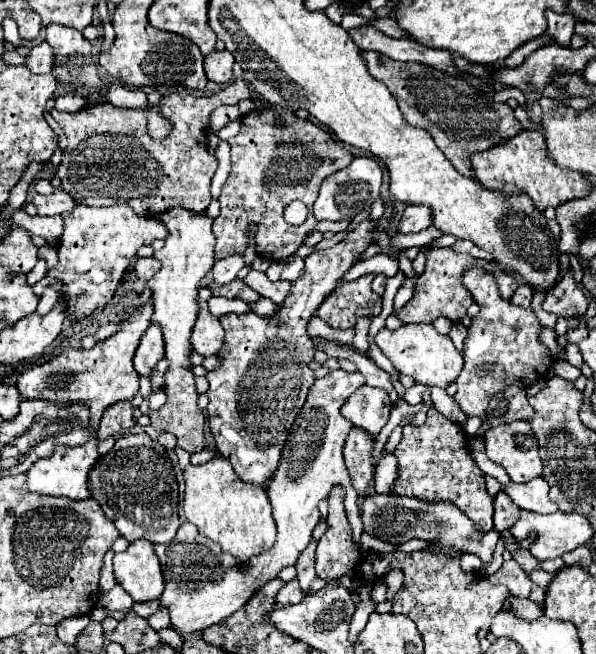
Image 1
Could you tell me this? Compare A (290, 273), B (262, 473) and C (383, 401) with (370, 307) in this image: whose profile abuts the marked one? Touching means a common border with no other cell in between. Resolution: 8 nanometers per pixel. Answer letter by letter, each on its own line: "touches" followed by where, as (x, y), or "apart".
A: apart
B: touches (325, 299)
C: apart

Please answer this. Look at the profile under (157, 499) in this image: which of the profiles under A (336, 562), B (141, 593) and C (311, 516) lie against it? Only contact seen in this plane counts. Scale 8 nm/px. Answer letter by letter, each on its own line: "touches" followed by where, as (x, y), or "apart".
A: apart
B: touches (143, 538)
C: touches (173, 536)

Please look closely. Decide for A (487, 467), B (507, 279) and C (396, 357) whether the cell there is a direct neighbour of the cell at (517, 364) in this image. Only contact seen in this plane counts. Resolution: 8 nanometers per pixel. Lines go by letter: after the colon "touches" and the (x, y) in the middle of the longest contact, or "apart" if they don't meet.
A: apart
B: touches (499, 288)
C: touches (462, 365)

